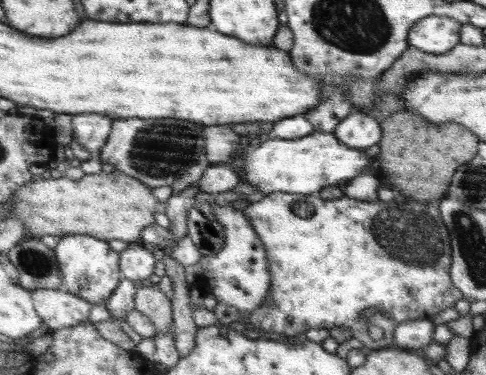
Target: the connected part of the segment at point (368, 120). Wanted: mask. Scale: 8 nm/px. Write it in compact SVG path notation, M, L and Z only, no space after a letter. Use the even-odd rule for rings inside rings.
M353 112L336 126L336 138L347 146L366 149L381 140L380 119L367 112Z

